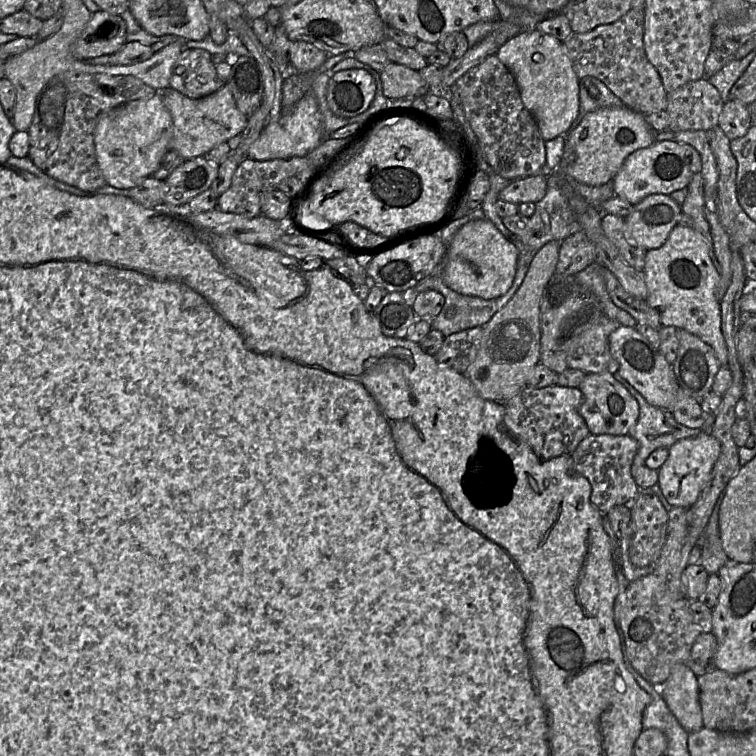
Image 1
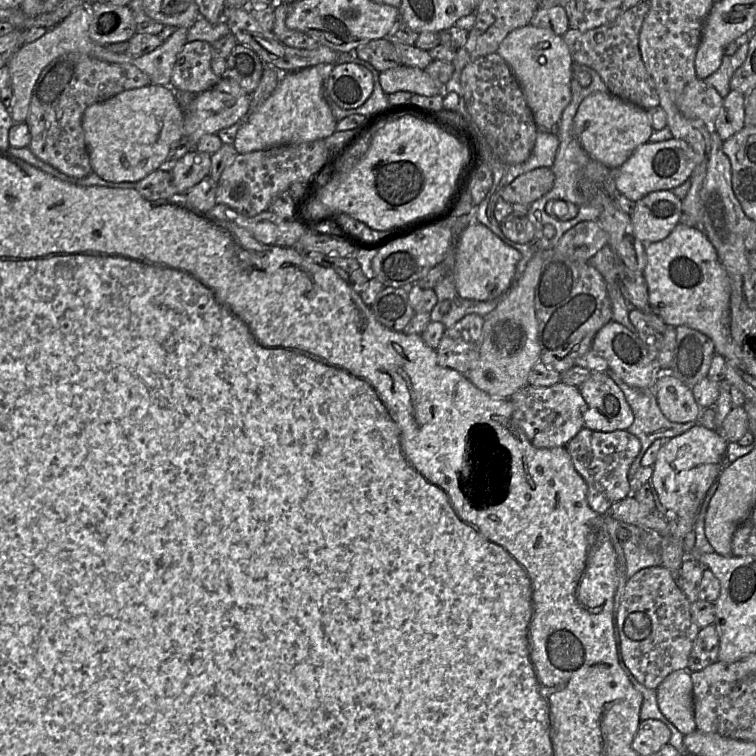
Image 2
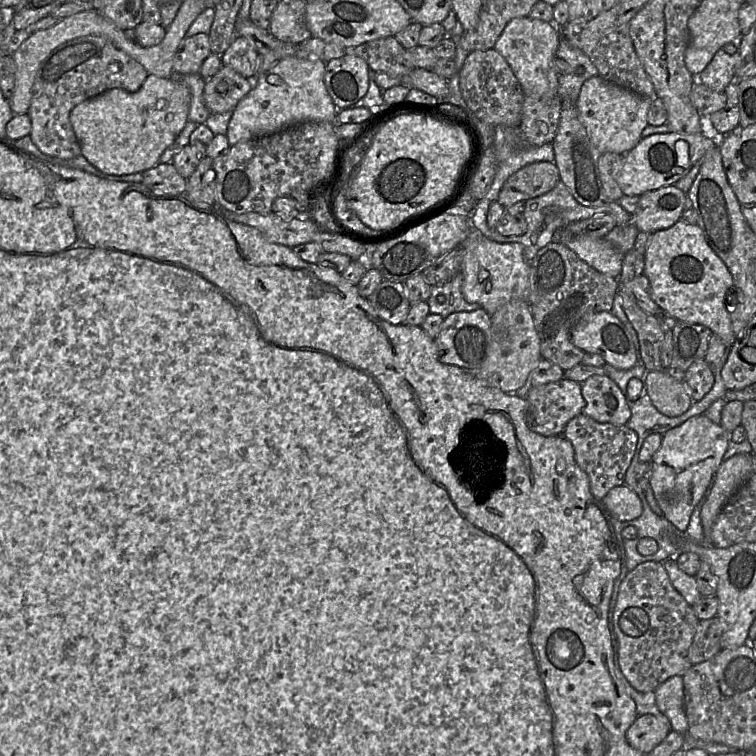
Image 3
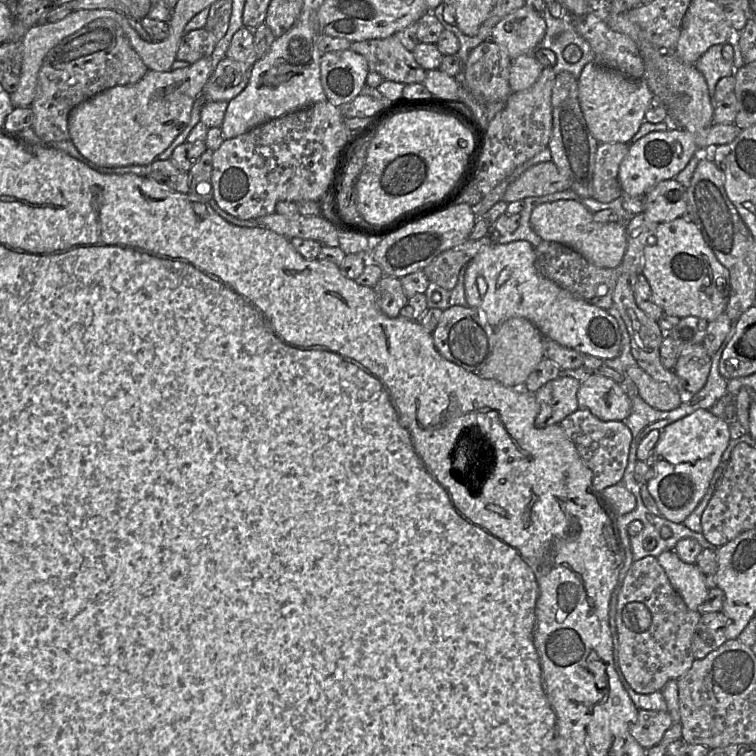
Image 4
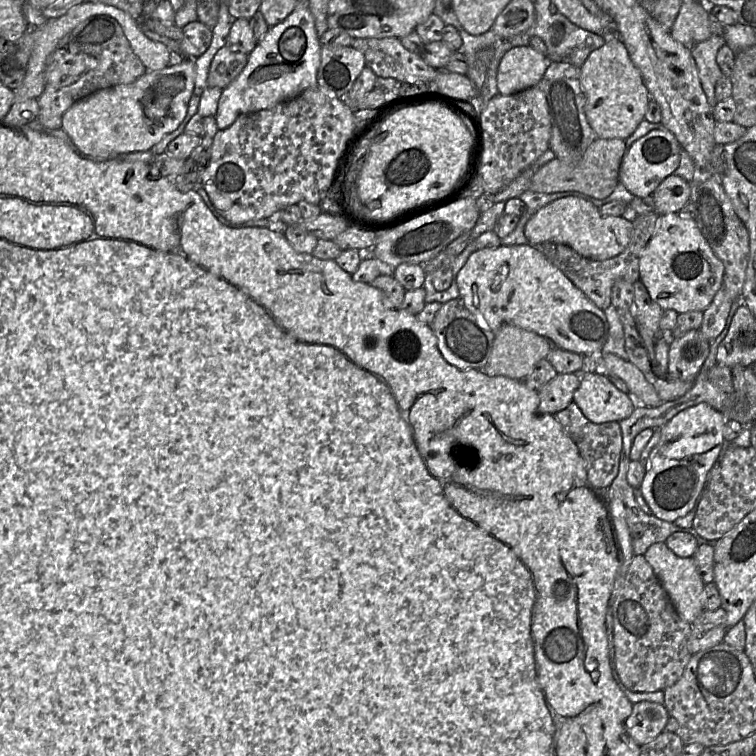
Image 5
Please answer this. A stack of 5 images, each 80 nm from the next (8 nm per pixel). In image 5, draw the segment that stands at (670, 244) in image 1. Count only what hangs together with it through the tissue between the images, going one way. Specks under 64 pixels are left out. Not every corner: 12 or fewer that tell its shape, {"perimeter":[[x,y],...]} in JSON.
{"perimeter":[[658,217],[639,280],[663,311],[703,312],[724,265],[694,219]]}

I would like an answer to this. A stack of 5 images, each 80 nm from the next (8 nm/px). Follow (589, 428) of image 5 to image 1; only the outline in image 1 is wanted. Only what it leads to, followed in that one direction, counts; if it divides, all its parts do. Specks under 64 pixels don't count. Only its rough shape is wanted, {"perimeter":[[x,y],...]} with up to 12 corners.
{"perimeter":[[590,433],[572,453],[603,515],[630,505],[638,442]]}

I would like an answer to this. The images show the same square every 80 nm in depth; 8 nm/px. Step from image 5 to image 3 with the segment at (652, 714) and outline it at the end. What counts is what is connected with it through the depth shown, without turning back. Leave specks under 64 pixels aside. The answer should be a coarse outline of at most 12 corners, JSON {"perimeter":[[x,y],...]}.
{"perimeter":[[638,715],[626,732],[633,748],[647,755],[666,738],[670,723]]}

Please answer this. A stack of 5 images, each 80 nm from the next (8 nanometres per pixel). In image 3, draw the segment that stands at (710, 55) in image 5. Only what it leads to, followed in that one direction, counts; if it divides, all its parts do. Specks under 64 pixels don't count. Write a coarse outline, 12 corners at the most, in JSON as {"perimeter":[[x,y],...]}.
{"perimeter":[[719,49],[697,81],[725,92],[741,59]]}

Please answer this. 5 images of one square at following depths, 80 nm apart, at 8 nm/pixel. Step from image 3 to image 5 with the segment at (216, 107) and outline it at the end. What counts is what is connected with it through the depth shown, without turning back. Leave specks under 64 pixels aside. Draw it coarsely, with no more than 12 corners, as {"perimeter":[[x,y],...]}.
{"perimeter":[[226,44],[212,59],[207,86],[224,89],[248,54]]}

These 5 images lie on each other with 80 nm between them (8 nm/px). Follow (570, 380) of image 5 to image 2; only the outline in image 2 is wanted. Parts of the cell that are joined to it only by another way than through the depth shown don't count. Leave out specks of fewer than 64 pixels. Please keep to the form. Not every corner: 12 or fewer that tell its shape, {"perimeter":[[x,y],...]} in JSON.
{"perimeter":[[526,385],[513,419],[537,448],[566,447],[585,427],[580,389]]}

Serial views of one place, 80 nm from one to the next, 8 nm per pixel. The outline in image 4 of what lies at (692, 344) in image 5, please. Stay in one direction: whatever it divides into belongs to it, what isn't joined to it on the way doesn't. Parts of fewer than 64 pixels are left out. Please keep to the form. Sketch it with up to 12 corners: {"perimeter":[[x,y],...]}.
{"perimeter":[[703,344],[683,349],[673,369],[687,394],[707,382],[711,356]]}

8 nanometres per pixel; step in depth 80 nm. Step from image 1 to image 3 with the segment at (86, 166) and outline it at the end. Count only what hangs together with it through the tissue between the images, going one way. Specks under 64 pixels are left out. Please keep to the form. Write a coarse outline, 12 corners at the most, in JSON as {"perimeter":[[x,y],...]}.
{"perimeter":[[87,35],[55,50],[35,80],[28,115],[38,149],[81,155],[70,121],[108,90],[148,76],[108,40]]}

